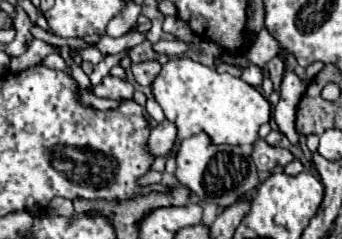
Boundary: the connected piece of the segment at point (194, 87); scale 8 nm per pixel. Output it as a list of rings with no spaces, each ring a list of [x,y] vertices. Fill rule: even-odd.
[[[190,58],[166,62],[152,84],[152,92],[166,118],[178,128],[176,142],[206,132],[216,144],[250,146],[258,140],[258,128],[270,120],[270,102],[254,86],[232,74],[218,74]]]

